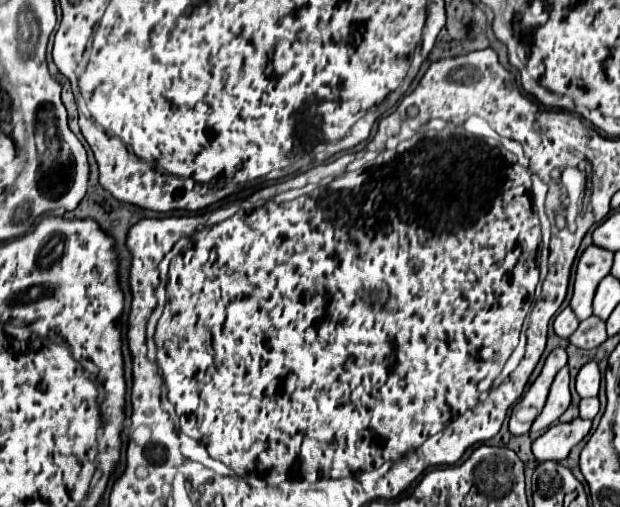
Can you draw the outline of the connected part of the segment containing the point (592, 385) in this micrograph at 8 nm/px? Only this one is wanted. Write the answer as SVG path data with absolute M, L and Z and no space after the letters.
M596 361L586 363L576 377L576 391L580 397L596 397L600 389L600 369Z

